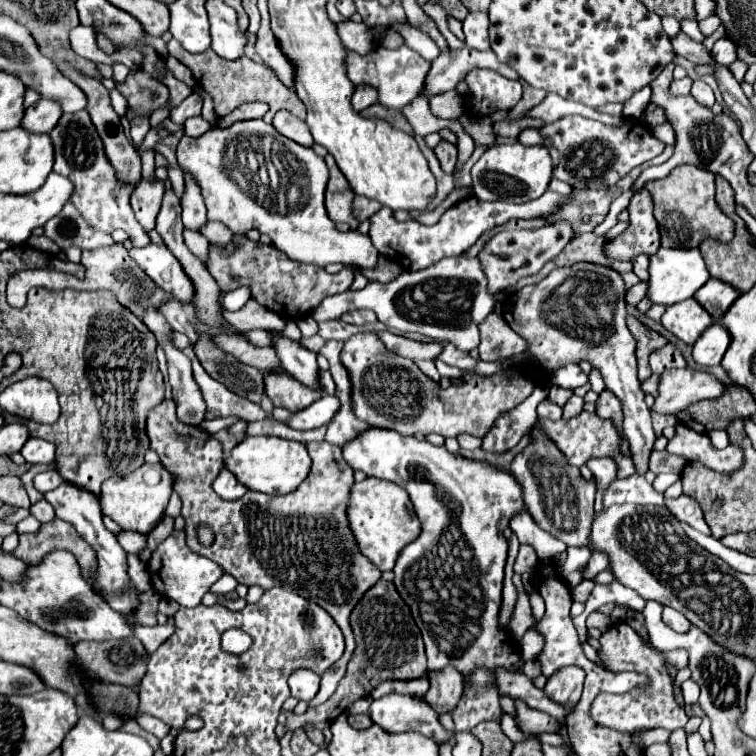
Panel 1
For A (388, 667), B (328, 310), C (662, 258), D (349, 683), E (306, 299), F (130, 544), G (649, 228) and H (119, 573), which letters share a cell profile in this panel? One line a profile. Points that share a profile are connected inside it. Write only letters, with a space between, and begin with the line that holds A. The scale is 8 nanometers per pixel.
A D
B
C
E
F
G
H

